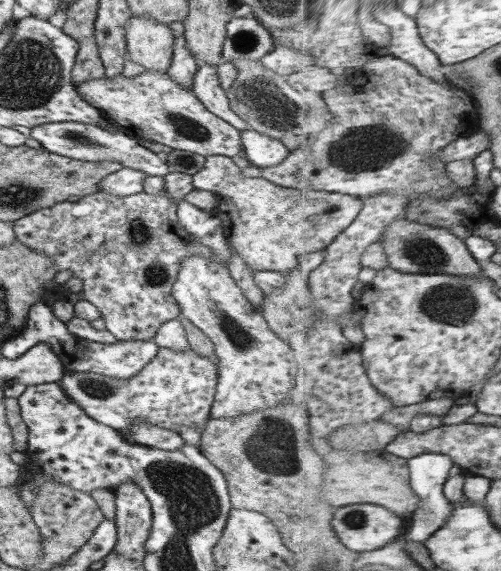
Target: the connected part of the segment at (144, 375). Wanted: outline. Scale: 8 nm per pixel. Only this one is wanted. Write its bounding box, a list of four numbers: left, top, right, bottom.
[59,346,218,440]

